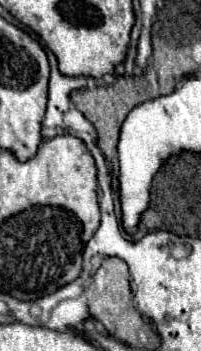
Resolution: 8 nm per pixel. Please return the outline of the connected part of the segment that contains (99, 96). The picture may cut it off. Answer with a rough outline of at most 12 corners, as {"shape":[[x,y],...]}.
{"shape":[[136,78],[76,90],[72,104],[94,124],[118,168],[118,136],[140,104]]}

